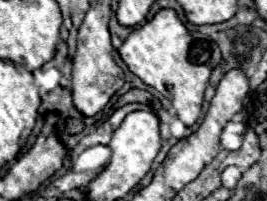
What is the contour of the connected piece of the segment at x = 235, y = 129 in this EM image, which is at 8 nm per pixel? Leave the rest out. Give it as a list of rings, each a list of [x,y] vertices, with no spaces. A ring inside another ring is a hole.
[[[229,122],[229,124],[223,128],[223,134],[221,134],[221,144],[223,144],[223,148],[225,148],[225,150],[239,150],[245,132],[247,132],[247,126],[245,126],[243,122]]]

